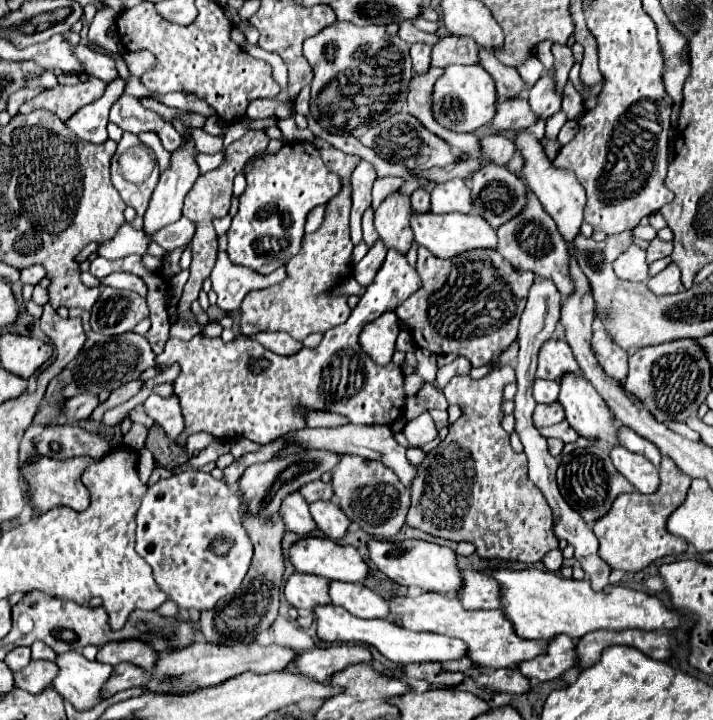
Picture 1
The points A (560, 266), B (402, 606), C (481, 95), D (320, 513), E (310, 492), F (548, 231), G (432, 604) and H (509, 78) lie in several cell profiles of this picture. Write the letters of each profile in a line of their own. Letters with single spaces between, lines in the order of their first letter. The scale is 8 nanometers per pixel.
A F
B G
C
D
E
H

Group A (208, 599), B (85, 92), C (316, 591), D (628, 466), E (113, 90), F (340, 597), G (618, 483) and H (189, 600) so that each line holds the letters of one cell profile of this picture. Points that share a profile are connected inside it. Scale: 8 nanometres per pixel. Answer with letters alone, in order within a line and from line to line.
A H
B
C
D
E
F
G

